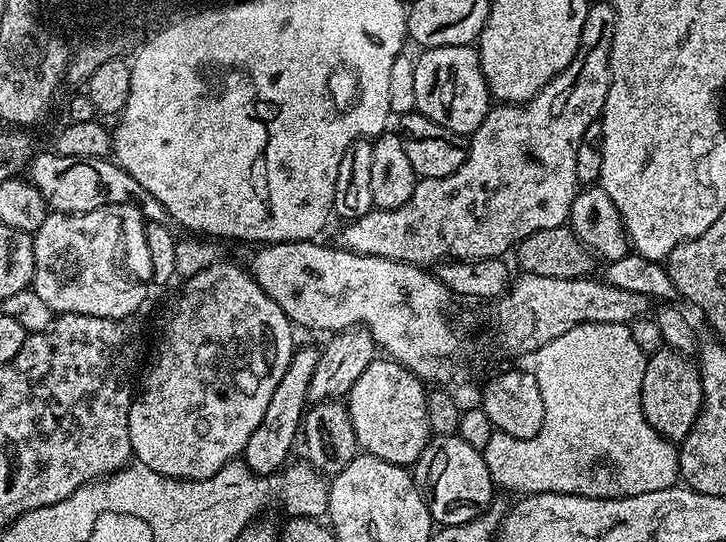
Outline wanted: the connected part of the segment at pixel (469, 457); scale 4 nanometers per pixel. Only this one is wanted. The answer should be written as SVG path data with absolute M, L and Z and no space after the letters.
M459 434L432 436L416 459L414 479L424 496L428 512L440 526L470 523L482 515L494 499L494 485L483 451L470 446L470 442L462 442Z

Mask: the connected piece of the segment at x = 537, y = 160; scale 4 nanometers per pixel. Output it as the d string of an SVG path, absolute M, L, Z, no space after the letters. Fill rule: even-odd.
M589 3L586 22L582 22L579 53L572 59L570 66L566 66L566 70L562 70L550 82L546 82L546 86L542 86L542 90L538 90L538 94L534 94L534 98L530 98L524 104L506 104L500 102L495 106L489 107L486 118L482 122L482 126L478 126L478 130L472 133L470 139L467 141L468 156L462 162L462 166L458 166L458 170L454 170L454 174L450 174L446 178L420 180L419 183L417 183L413 194L410 195L409 200L404 202L402 206L398 206L397 209L376 208L375 210L368 212L362 218L347 221L347 223L343 225L344 229L340 232L339 243L347 248L348 251L357 252L363 256L377 256L378 258L401 260L407 264L430 266L434 260L436 260L435 262L440 262L448 257L457 260L490 260L493 258L500 258L505 255L503 252L506 251L507 248L508 251L515 249L516 245L519 244L521 240L526 239L530 234L534 234L538 230L550 230L551 228L565 227L565 225L568 224L570 206L574 202L574 198L578 191L578 181L576 179L576 171L574 170L574 162L578 162L578 146L582 142L582 134L586 134L586 130L591 124L595 124L599 121L600 111L604 109L606 94L608 93L608 87L610 86L608 55L610 54L610 46L612 45L615 21L616 15L614 14L611 3Z

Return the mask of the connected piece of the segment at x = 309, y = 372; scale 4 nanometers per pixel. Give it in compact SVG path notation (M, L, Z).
M300 348L293 351L290 366L286 366L286 374L282 374L282 382L278 382L278 390L274 390L274 398L270 398L270 406L266 406L266 414L258 422L258 428L250 434L242 453L242 459L252 472L260 476L270 476L289 463L293 455L292 443L297 443L302 432L302 421L309 403L308 387L314 374L314 366L318 366L320 348Z

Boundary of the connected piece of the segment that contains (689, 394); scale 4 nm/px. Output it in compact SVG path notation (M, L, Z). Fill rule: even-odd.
M665 346L651 353L644 361L642 410L646 414L646 422L654 426L660 436L673 442L686 438L704 404L699 367L688 360L691 359L685 353Z

